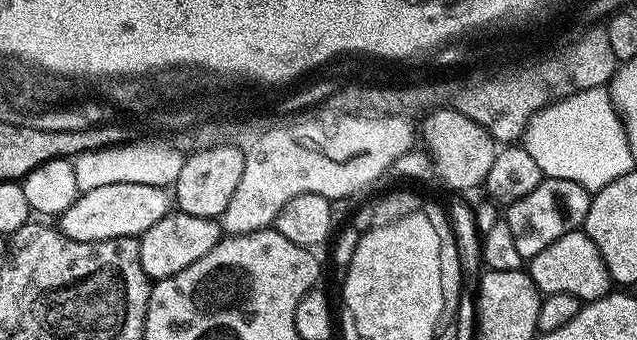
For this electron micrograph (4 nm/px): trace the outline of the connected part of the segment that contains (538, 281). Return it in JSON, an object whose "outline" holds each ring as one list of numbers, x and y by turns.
{"outline":[[577,229,558,237,554,245,546,245,542,253,527,260,528,276,534,281,541,296,554,293,570,293,570,297,578,297,584,303,593,303,613,290,614,284,606,269,606,261,602,261,602,253,598,253,598,245,590,241,583,229]]}

